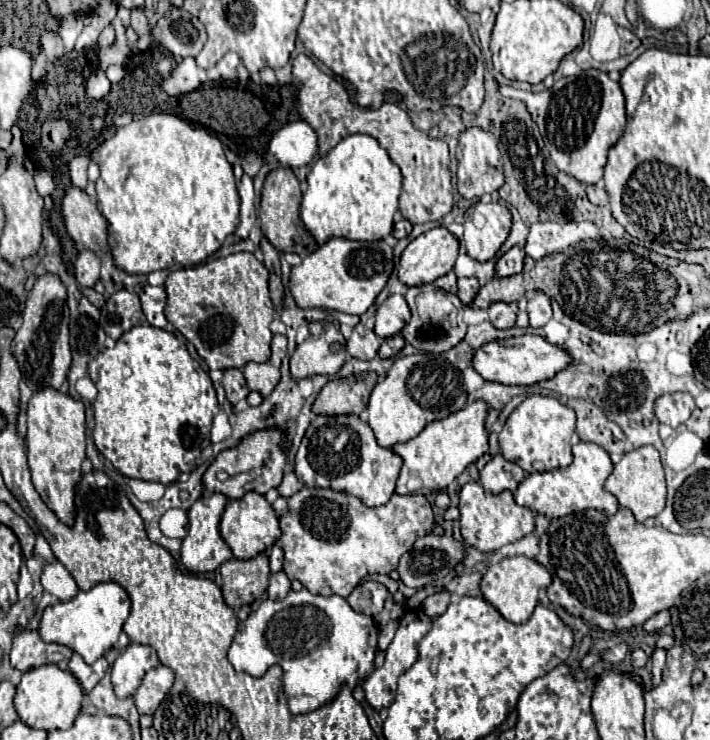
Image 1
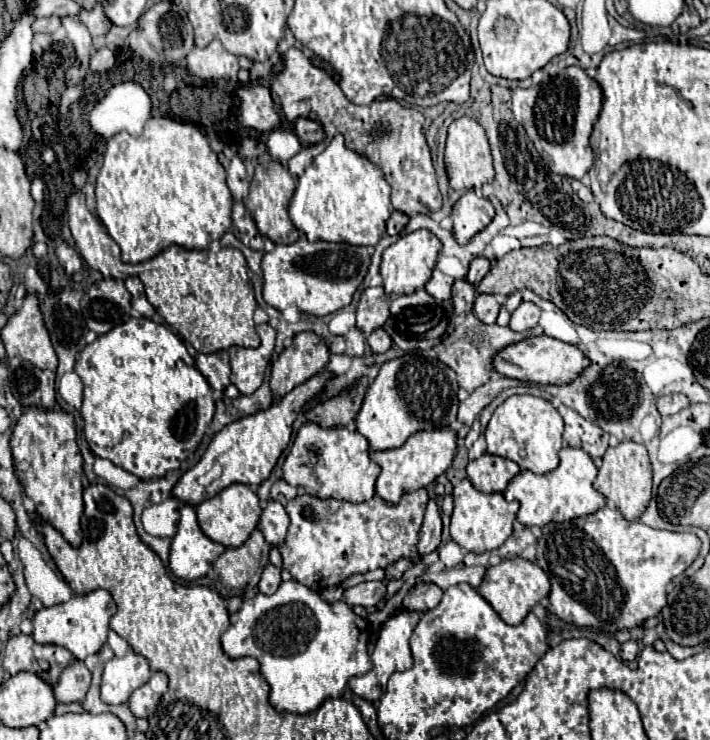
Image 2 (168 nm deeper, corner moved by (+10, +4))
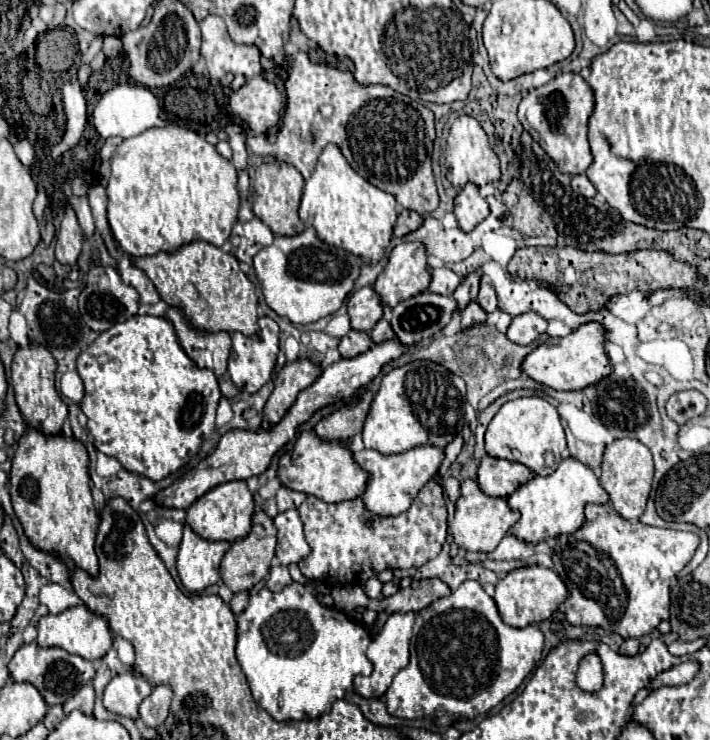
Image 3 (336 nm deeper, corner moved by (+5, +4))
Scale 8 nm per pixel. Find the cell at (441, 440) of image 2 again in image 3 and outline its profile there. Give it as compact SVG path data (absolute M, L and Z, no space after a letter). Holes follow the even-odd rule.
M426 444L426 446L418 446L404 454L382 456L376 450L364 448L360 452L352 452L352 458L368 474L368 482L366 482L366 488L360 500L364 502L366 510L370 510L372 514L380 518L386 518L386 516L398 516L410 508L420 488L438 474L438 468L444 460L444 450Z

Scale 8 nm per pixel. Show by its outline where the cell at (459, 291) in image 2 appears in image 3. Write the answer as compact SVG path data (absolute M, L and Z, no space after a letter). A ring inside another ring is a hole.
M470 302L470 306L466 306L466 310L462 312L462 330L478 326L478 324L484 324L486 316L488 314L476 302Z

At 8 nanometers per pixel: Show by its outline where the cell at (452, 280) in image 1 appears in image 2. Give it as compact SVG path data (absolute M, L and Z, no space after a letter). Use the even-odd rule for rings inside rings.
M435 268L431 280L425 284L425 290L437 300L449 300L451 298L451 286L453 286L453 278Z

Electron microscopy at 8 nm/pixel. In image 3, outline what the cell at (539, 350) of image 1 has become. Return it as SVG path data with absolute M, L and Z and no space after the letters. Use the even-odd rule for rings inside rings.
M600 322L582 324L578 326L578 330L570 332L568 336L548 338L544 344L540 344L532 354L526 356L522 370L532 380L550 386L554 390L584 390L600 382L604 376L612 374L612 366L604 350L604 340L606 340L606 330Z

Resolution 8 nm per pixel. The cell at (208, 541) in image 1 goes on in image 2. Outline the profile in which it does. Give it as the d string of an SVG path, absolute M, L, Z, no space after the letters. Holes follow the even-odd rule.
M183 504L181 520L177 526L177 534L171 540L171 556L169 556L169 568L177 578L183 580L195 580L209 572L213 562L223 554L223 546L209 540L199 524L197 524L197 512L191 504Z

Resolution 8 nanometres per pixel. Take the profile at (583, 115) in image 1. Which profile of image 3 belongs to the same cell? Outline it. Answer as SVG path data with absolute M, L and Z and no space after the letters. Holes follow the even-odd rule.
M566 72L552 78L542 88L528 90L520 104L520 120L530 132L530 136L544 148L544 152L554 160L558 170L568 176L582 174L592 164L592 154L588 146L588 118L594 108L594 94L580 74Z

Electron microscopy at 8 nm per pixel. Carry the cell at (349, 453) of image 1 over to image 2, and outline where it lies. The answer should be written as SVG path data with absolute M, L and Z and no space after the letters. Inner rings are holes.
M307 422L299 428L283 464L283 480L287 484L303 486L307 494L317 498L335 498L355 504L373 498L379 474L381 466L371 460L369 442L357 430L349 430L345 426L323 428L315 422Z

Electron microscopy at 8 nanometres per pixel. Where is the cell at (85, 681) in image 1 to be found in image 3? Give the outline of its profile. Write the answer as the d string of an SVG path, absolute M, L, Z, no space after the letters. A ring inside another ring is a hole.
M90 684L84 686L82 690L78 690L78 694L74 698L70 698L62 707L65 715L70 714L72 710L80 710L82 714L90 716L94 710L94 688Z

